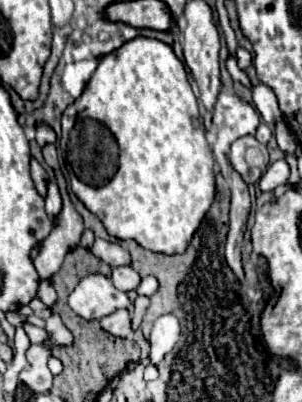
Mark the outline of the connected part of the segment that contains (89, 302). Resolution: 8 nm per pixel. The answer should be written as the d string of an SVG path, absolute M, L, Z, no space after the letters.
M87 275L69 295L69 307L79 317L89 321L129 307L129 297L115 289L115 285L105 275Z

